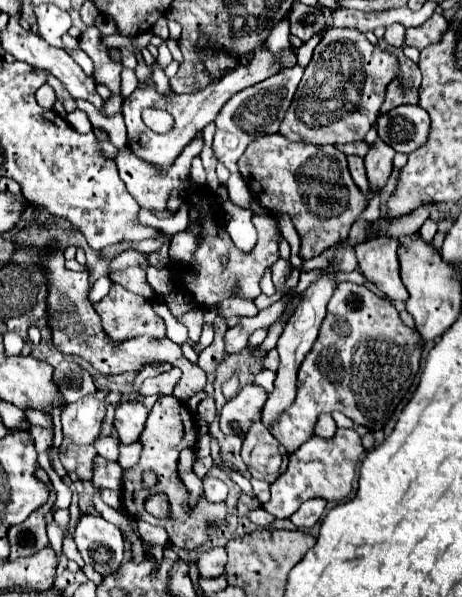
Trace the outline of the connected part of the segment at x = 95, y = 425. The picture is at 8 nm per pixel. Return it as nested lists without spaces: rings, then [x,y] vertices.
[[[96,391],[94,395],[86,395],[80,401],[74,401],[62,409],[62,429],[64,443],[58,449],[60,455],[66,453],[70,445],[92,445],[100,433],[100,423],[106,413],[104,395],[108,391]]]

